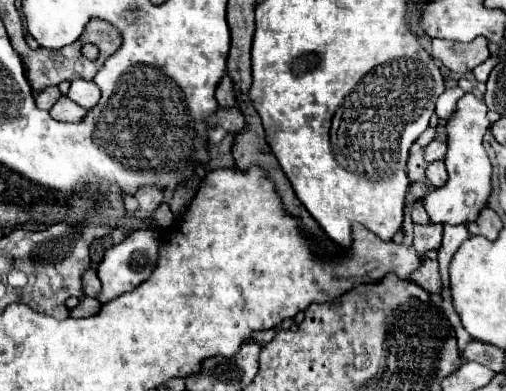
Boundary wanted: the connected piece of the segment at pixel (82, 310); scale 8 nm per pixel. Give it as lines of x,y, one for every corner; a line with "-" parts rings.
82,297
80,303
70,311
72,317
92,317
100,311
102,303
98,299
92,299
92,297

